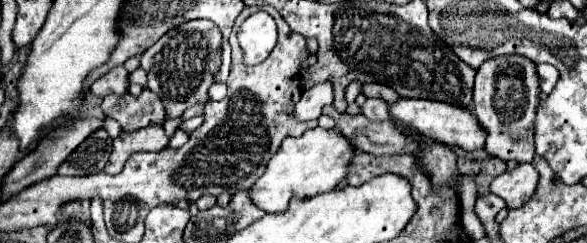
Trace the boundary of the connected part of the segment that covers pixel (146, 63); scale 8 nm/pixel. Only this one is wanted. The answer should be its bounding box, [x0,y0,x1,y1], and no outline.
[140,20,222,118]

